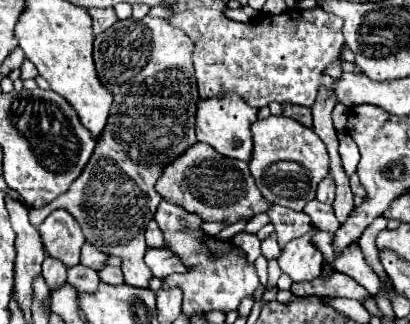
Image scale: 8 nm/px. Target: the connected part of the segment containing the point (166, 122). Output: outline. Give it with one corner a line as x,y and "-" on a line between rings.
146,16
142,20
136,18
118,20
106,32
98,34
94,40
96,72
104,88
110,90
110,94
114,96
108,122
100,138
96,140
96,148
88,164
84,166
82,174
72,182
68,192
60,194
44,208
30,210
30,222
34,226
40,226
54,208
64,208
66,212
70,212
78,220
86,242
90,242
104,254
120,256
124,280
130,286
148,288
148,280
152,278
142,258
146,250
146,242
144,242
146,226
154,218
154,212
162,202
162,196
156,192
156,182
172,160
182,156
192,144
198,142
194,132
196,130
194,118
196,118
196,104
200,98
198,98
190,52
192,52
192,40
182,30
168,26
164,18

